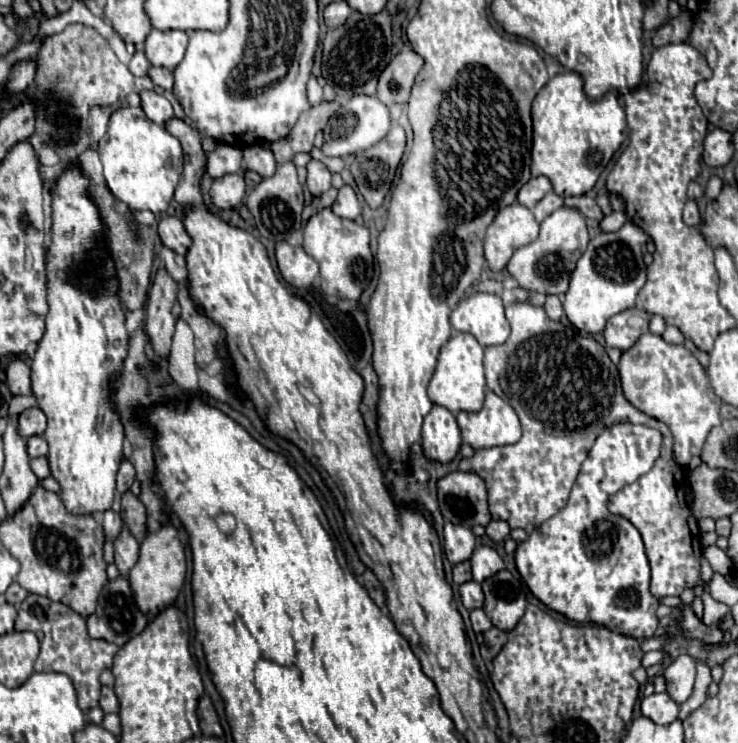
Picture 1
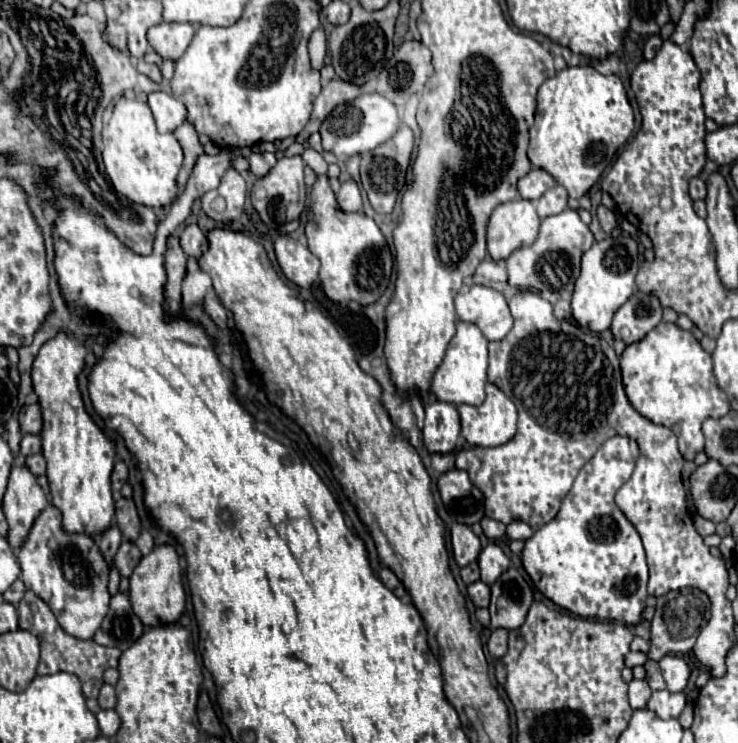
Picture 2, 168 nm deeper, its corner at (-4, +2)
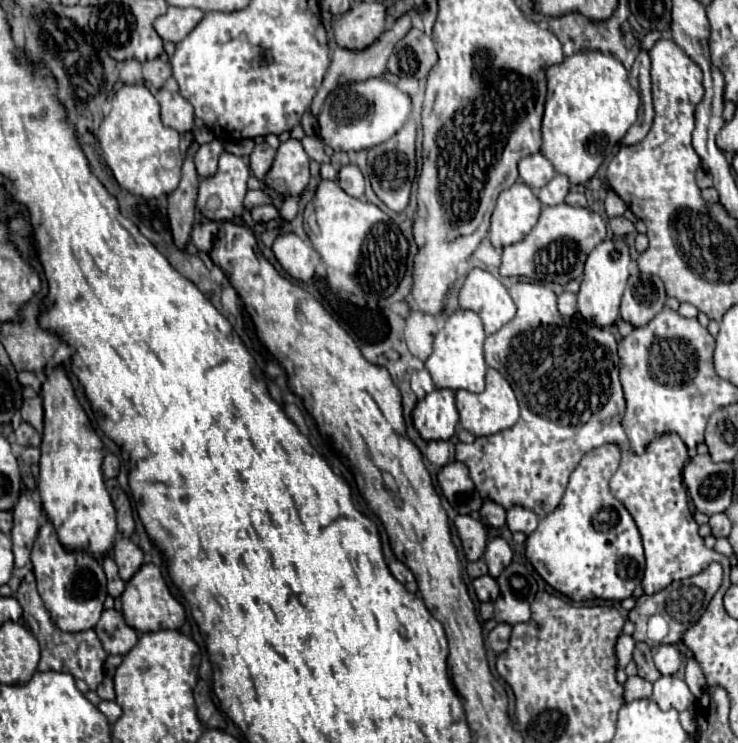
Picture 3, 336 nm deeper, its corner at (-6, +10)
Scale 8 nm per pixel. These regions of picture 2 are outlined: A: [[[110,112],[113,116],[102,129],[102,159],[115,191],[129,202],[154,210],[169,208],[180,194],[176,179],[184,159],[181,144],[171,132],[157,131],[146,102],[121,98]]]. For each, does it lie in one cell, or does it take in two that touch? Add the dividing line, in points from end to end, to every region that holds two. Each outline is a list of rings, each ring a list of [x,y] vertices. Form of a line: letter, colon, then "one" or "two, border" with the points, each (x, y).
A: one

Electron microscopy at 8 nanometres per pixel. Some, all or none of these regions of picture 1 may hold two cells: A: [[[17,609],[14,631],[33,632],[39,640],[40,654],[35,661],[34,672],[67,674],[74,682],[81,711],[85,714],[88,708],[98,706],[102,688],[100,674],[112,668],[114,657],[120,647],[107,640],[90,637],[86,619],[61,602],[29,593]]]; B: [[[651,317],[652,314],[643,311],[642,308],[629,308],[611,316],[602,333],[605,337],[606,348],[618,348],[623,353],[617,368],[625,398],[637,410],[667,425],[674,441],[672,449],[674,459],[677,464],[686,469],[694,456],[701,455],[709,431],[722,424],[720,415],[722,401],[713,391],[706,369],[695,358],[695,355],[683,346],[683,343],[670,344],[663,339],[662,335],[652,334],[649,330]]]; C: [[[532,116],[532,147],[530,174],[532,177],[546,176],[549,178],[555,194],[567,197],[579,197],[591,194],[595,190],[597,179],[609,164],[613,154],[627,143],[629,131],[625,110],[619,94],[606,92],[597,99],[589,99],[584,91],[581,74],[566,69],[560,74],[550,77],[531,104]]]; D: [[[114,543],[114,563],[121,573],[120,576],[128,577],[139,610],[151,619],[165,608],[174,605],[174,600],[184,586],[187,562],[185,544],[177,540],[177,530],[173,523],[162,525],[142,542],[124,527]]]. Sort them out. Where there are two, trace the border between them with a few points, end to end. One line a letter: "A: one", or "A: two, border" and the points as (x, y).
A: one
B: two, border (650, 331), (643, 333), (629, 347), (622, 351)
C: one
D: two, border (141, 542), (139, 544), (138, 558), (129, 570), (128, 576)

